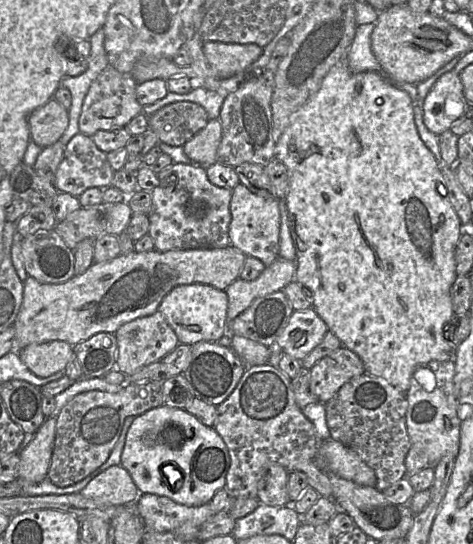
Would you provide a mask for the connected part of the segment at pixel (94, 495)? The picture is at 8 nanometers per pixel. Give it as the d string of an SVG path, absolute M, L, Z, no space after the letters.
M111 466L91 480L80 494L113 506L135 505L140 492L123 466Z

